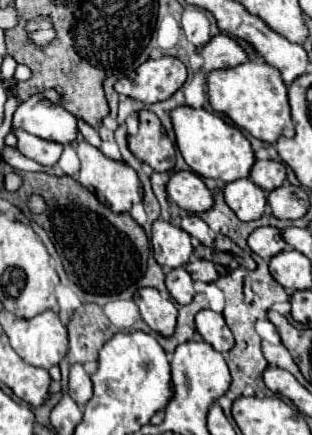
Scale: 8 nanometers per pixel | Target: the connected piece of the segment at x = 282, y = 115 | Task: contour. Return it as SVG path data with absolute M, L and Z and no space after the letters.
M246 61L232 69L212 71L208 75L208 97L216 113L226 115L236 127L264 143L276 143L278 137L294 137L286 85L280 71L264 61Z

